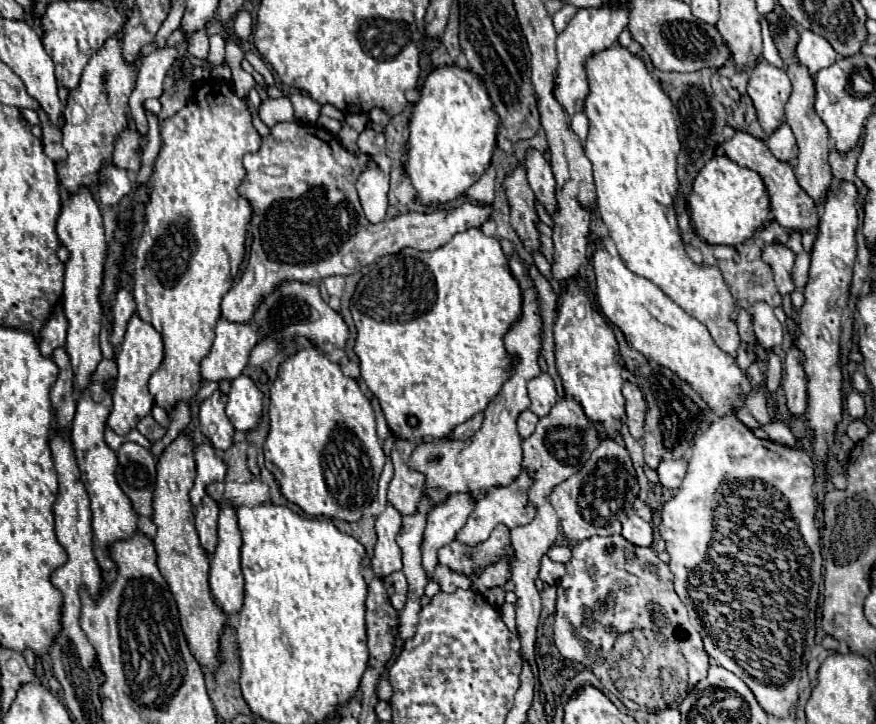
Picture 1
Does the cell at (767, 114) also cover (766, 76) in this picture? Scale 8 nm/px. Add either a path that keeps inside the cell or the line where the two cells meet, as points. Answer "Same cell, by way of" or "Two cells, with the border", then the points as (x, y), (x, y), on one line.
Same cell, by way of (767, 94)

